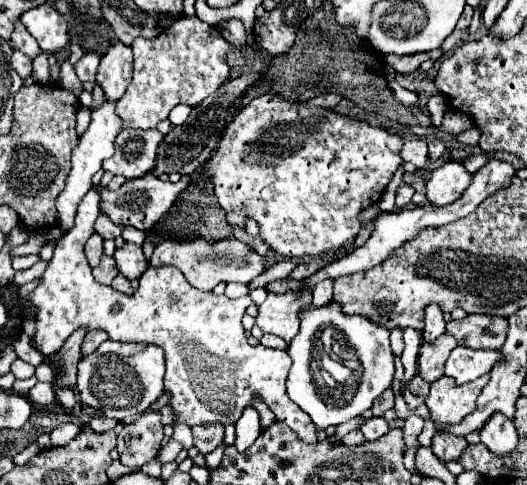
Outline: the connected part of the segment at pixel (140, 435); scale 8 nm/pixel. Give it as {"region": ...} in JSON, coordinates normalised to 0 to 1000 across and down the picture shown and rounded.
{"region":[[[275,847],[252,872],[237,876],[226,893],[226,951],[241,963],[268,967],[271,955],[287,951],[309,905],[309,872],[302,847]]]}

